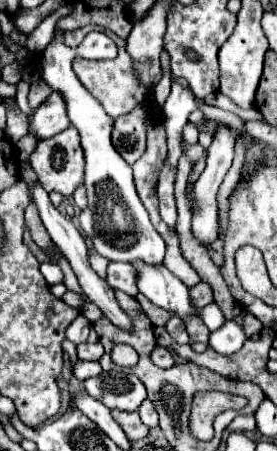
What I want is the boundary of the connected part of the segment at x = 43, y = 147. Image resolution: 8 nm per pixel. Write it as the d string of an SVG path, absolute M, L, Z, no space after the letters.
M70 125L66 131L38 141L34 153L30 155L30 165L36 171L40 183L44 185L44 189L48 193L58 191L64 197L72 197L72 193L80 185L84 185L84 155L82 155L82 147L80 147L78 129L74 129L74 125Z

